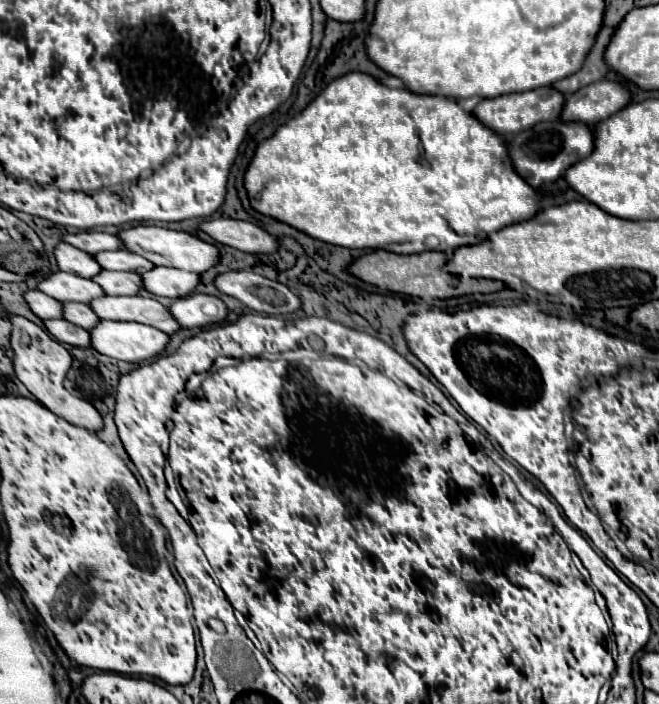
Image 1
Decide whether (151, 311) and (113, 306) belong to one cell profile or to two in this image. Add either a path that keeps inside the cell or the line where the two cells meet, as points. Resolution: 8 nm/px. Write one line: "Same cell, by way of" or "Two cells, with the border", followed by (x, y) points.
Same cell, by way of (132, 303)

